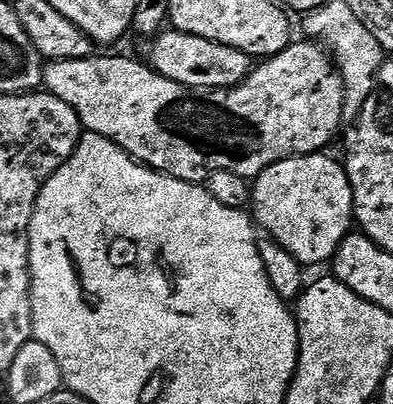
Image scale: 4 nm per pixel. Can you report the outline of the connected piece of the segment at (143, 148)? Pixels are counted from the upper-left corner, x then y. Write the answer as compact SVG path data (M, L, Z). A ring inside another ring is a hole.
M307 39L302 40L296 40L288 45L276 57L266 58L262 63L256 64L243 82L233 89L190 89L181 83L173 83L173 79L161 76L151 68L150 64L143 62L142 65L141 62L134 61L131 57L98 57L98 55L92 55L85 59L50 62L43 70L43 85L46 92L69 103L69 107L73 107L73 111L77 111L86 132L96 133L105 139L116 141L130 157L134 157L148 169L157 169L160 173L166 173L168 177L176 177L192 183L206 182L207 176L213 171L233 171L242 177L254 179L270 165L283 161L286 157L304 157L307 153L326 150L328 148L326 145L339 133L339 124L343 121L343 109L345 110L347 105L347 92L343 90L343 80L335 67L334 60L318 44Z

